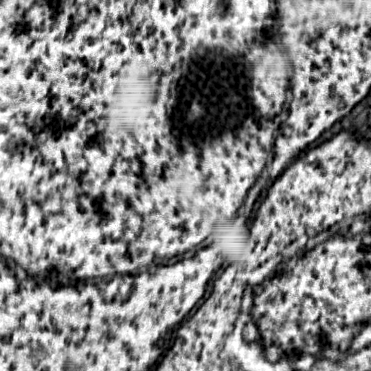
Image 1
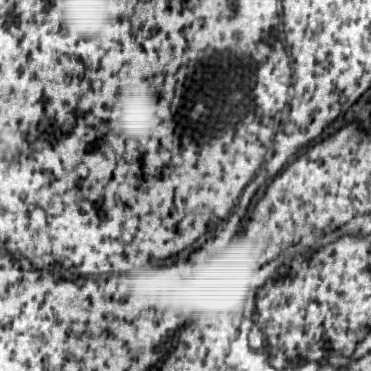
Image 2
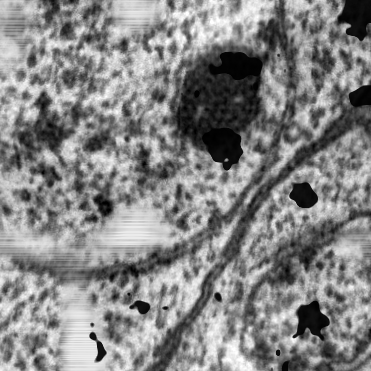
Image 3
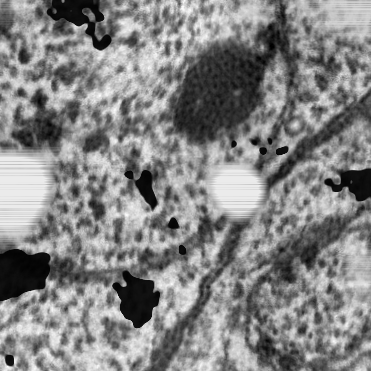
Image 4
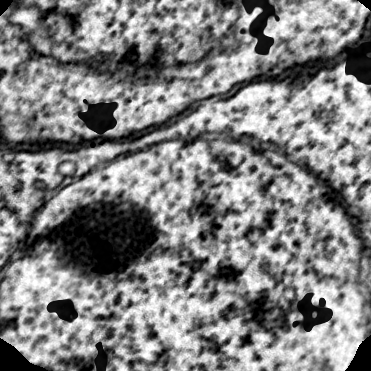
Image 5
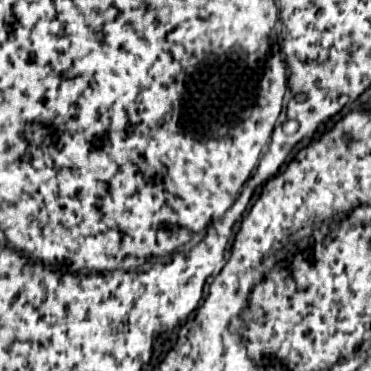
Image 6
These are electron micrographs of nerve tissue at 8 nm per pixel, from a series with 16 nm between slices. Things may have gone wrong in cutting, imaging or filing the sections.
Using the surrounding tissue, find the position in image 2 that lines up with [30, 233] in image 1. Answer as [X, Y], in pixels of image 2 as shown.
[35, 232]

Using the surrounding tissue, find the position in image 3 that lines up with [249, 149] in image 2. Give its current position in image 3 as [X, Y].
[251, 155]

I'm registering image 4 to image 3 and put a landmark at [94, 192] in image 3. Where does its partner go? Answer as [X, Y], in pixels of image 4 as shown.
[89, 195]

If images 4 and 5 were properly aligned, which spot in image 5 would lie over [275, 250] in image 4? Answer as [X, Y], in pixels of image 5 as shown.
[151, 82]

